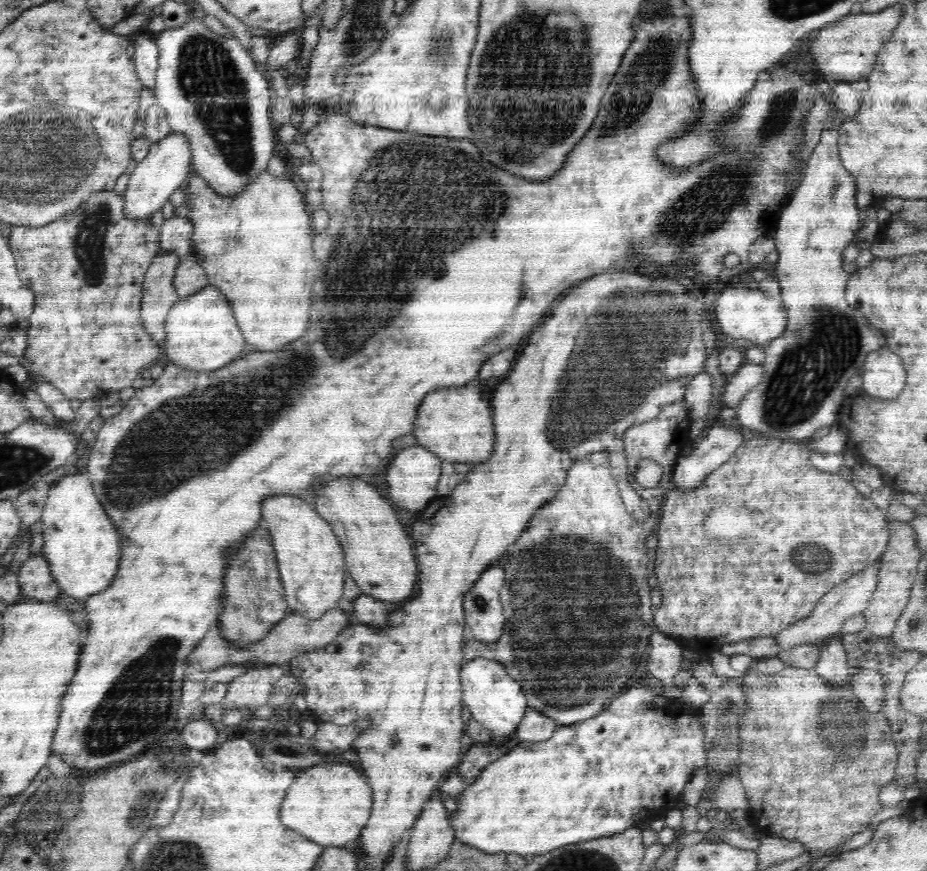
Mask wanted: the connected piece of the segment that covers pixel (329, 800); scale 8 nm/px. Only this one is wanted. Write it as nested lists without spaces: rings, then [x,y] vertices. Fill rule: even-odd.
[[[325,760],[318,765],[312,765],[312,768],[308,767],[308,770],[304,768],[297,771],[298,778],[290,786],[282,802],[282,824],[325,848],[354,845],[368,822],[373,800],[368,778],[354,768],[355,765],[348,766],[343,760],[342,763],[340,760]]]

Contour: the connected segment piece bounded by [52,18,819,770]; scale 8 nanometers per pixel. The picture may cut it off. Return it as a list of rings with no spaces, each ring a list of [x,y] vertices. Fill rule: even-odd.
[[[656,18],[656,20],[640,22],[638,26],[634,26],[634,32],[638,38],[634,36],[634,42],[630,44],[626,56],[622,58],[622,66],[616,72],[616,78],[612,80],[606,96],[602,98],[602,106],[600,106],[598,118],[594,120],[594,126],[582,138],[582,142],[570,152],[564,168],[545,182],[528,182],[504,170],[496,170],[490,162],[486,162],[480,156],[478,148],[470,140],[362,126],[352,122],[349,116],[344,114],[326,112],[320,116],[318,125],[304,134],[304,144],[311,151],[313,162],[324,174],[320,188],[321,208],[330,214],[328,228],[322,234],[313,234],[318,280],[314,282],[312,296],[316,304],[312,306],[310,326],[306,334],[298,342],[292,342],[290,346],[286,346],[284,350],[252,352],[246,358],[234,360],[228,366],[208,372],[192,372],[170,363],[163,368],[163,372],[151,386],[144,385],[136,389],[132,398],[124,402],[120,412],[105,420],[104,425],[97,432],[95,442],[90,446],[86,473],[91,480],[93,491],[97,494],[103,509],[121,538],[121,557],[118,572],[111,582],[112,586],[83,600],[88,616],[86,644],[81,646],[78,670],[62,698],[62,712],[60,712],[58,730],[52,742],[52,756],[59,756],[80,770],[100,770],[134,758],[136,754],[144,752],[150,744],[154,744],[158,738],[162,738],[166,732],[170,732],[176,726],[187,658],[195,650],[198,641],[201,641],[208,630],[218,622],[218,614],[220,614],[218,598],[224,586],[222,556],[226,548],[230,548],[236,542],[241,544],[250,532],[263,524],[261,504],[266,497],[292,495],[310,503],[310,506],[315,508],[316,491],[325,483],[324,479],[380,474],[390,464],[396,452],[395,450],[392,452],[392,440],[412,432],[416,410],[428,392],[438,388],[464,386],[470,380],[474,380],[480,366],[488,358],[492,358],[494,354],[502,352],[512,344],[518,344],[528,332],[532,332],[534,324],[538,324],[548,312],[552,300],[556,300],[566,288],[570,288],[578,280],[590,278],[594,274],[602,274],[614,268],[618,262],[626,262],[630,256],[638,256],[638,254],[640,258],[652,260],[654,264],[662,264],[668,271],[676,260],[694,256],[698,258],[698,266],[694,268],[694,272],[699,279],[730,278],[748,270],[744,268],[744,264],[748,262],[750,247],[756,238],[777,230],[780,212],[786,206],[786,189],[795,190],[795,188],[789,188],[788,176],[795,172],[801,172],[803,176],[806,174],[807,163],[797,162],[794,155],[804,138],[804,118],[814,108],[814,101],[819,91],[815,84],[804,83],[801,76],[792,72],[794,68],[786,68],[778,64],[750,90],[750,94],[744,100],[746,106],[742,106],[739,114],[727,121],[726,125],[716,128],[719,130],[717,133],[719,144],[724,142],[728,150],[724,150],[714,158],[704,160],[700,166],[678,171],[682,172],[678,174],[676,170],[662,166],[656,158],[658,146],[686,134],[688,130],[692,130],[692,126],[696,126],[700,118],[701,96],[699,96],[699,90],[696,90],[692,84],[692,74],[688,64],[688,44],[692,38],[690,24],[688,24],[688,18],[666,18],[666,20]],[[472,242],[476,242],[478,248],[470,248]],[[502,242],[504,242],[504,248],[508,248],[508,242],[514,242],[514,250],[502,250]],[[732,252],[740,258],[740,264],[730,269],[724,266],[724,256]],[[428,308],[440,310],[440,316],[430,314]]]

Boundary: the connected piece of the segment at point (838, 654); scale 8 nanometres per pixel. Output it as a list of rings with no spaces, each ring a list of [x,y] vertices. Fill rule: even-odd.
[[[836,636],[820,644],[820,657],[815,672],[829,682],[830,687],[845,687],[850,681],[846,649]]]

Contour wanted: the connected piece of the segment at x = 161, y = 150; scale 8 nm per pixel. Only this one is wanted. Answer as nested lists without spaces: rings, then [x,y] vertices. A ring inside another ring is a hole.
[[[172,132],[163,140],[152,144],[148,155],[139,163],[131,167],[130,182],[128,188],[123,192],[125,215],[128,218],[149,218],[154,212],[161,210],[169,196],[174,191],[184,189],[190,173],[193,172],[191,164],[192,153],[190,143],[181,133]]]

